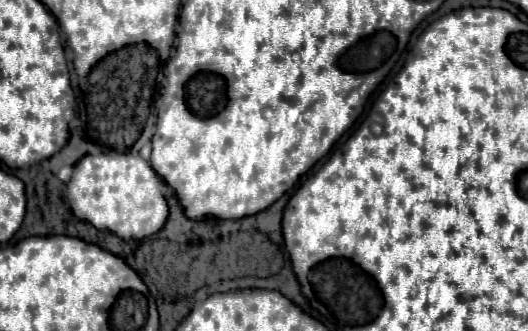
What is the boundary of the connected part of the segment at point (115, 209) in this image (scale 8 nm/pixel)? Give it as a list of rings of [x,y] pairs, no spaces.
[[[97,154],[81,158],[71,180],[65,184],[65,202],[75,218],[93,224],[97,230],[109,230],[123,240],[143,240],[153,236],[167,220],[167,200],[161,192],[161,178],[139,156],[133,154]]]

